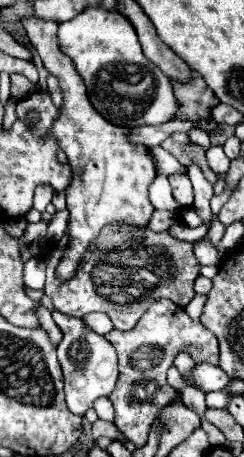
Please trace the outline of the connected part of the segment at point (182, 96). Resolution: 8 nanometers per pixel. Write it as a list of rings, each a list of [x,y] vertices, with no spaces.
[[[196,71],[192,73],[192,83],[176,83],[176,79],[170,79],[170,83],[180,107],[174,115],[178,119],[192,119],[192,123],[196,119],[210,119],[212,109],[220,103]]]

